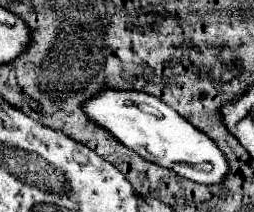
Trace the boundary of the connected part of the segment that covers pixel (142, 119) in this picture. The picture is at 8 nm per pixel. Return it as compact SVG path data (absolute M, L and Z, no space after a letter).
M103 90L95 98L87 100L83 110L93 122L109 130L127 148L135 150L149 162L177 172L187 180L213 186L221 184L229 174L229 162L217 144L207 134L189 124L183 116L179 116L171 106L151 94Z

